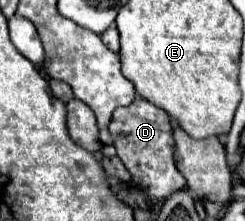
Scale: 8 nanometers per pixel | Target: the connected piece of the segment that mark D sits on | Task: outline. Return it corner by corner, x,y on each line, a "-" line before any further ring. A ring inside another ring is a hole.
137,96
129,106
117,108
113,112
109,132
117,148
117,156
133,176
133,184
145,188
153,202
165,200
175,190
187,186
185,178
175,166
173,160
173,136
171,136
171,118
165,110
153,106
151,102

